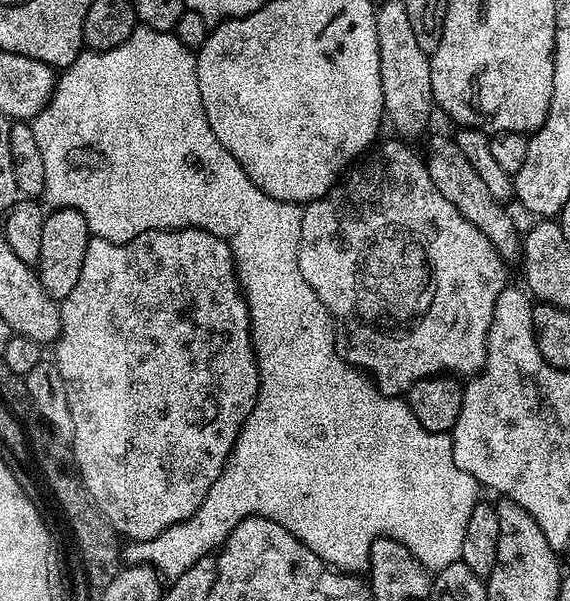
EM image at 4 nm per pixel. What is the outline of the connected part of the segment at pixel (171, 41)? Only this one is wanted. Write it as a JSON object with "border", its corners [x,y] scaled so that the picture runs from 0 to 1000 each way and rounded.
{"border":[[[247,40],[235,45],[232,60],[225,60],[225,67],[218,67],[218,73],[211,73],[195,83],[167,83],[158,88],[146,87],[125,110],[114,111],[100,125],[95,140],[95,156],[88,163],[88,170],[75,183],[56,198],[56,208],[63,220],[63,241],[70,246],[70,261],[77,265],[77,313],[81,314],[77,329],[89,344],[126,346],[133,353],[140,353],[147,359],[147,366],[154,366],[154,379],[160,391],[167,396],[181,396],[182,399],[196,399],[198,403],[228,403],[239,393],[246,393],[261,383],[363,383],[372,393],[379,393],[386,399],[393,399],[404,408],[404,418],[411,428],[411,444],[418,448],[418,469],[425,474],[425,488],[432,491],[432,504],[435,506],[435,519],[439,521],[439,557],[446,567],[446,591],[453,594],[453,664],[442,679],[442,686],[435,692],[435,699],[425,707],[425,717],[418,722],[418,730],[407,752],[404,765],[396,770],[389,782],[388,792],[379,799],[379,805],[372,805],[372,812],[365,819],[365,825],[358,832],[358,839],[351,839],[351,845],[330,865],[323,865],[316,872],[302,872],[302,879],[295,879],[288,885],[281,885],[281,892],[274,892],[258,902],[228,902],[219,910],[218,928],[228,938],[254,938],[268,942],[286,963],[304,965],[323,958],[323,952],[330,952],[330,945],[337,945],[337,938],[344,938],[344,932],[351,932],[360,922],[375,922],[396,900],[407,884],[414,879],[414,872],[421,872],[432,862],[468,862],[484,872],[491,872],[505,885],[512,885],[512,892],[519,892],[519,899],[526,899],[547,918],[554,918],[554,925],[561,925],[561,932],[574,942],[595,952],[642,952],[649,947],[649,913],[653,905],[663,895],[693,895],[702,905],[709,905],[730,925],[730,932],[737,932],[737,938],[756,952],[767,952],[786,945],[786,938],[805,933],[814,912],[814,879],[821,879],[821,859],[828,859],[828,845],[842,834],[842,810],[839,802],[828,792],[821,792],[821,785],[814,785],[807,779],[800,779],[800,765],[793,759],[793,745],[796,732],[789,722],[767,722],[765,719],[751,719],[744,712],[744,705],[737,705],[737,699],[730,699],[730,692],[723,692],[719,674],[704,661],[670,656],[663,651],[661,642],[649,634],[644,624],[623,609],[612,609],[596,591],[593,579],[586,574],[586,529],[575,519],[575,512],[561,499],[561,493],[554,493],[554,486],[547,486],[547,473],[540,473],[540,466],[533,466],[533,459],[526,453],[526,433],[523,431],[523,414],[526,413],[526,373],[530,371],[532,344],[519,336],[493,336],[477,326],[465,323],[456,313],[449,313],[449,306],[442,306],[442,300],[435,293],[435,286],[428,286],[428,280],[421,280],[421,273],[414,266],[414,260],[407,260],[407,253],[400,253],[400,246],[393,246],[393,240],[386,240],[386,233],[379,233],[379,220],[372,220],[372,213],[365,206],[365,193],[358,186],[358,173],[351,166],[351,133],[344,126],[344,90],[342,85],[332,83],[323,73],[316,73],[316,67],[307,57],[295,50],[268,50]]]}

